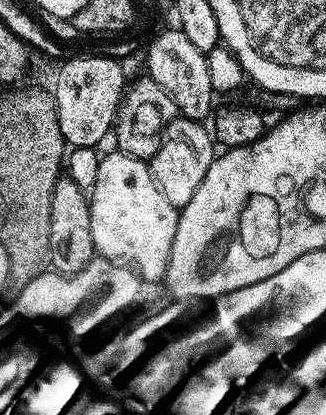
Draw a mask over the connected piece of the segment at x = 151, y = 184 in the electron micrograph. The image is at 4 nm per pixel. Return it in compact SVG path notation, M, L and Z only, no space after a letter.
M117 149L111 151L111 155L101 156L100 174L96 176L96 185L88 192L94 250L101 258L113 259L133 267L143 280L161 280L170 260L172 237L176 237L179 208L172 206L168 197L160 193L147 160L125 155Z

